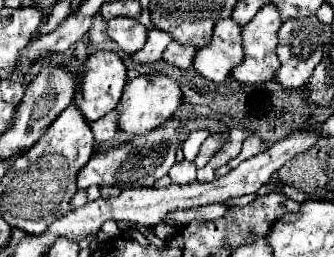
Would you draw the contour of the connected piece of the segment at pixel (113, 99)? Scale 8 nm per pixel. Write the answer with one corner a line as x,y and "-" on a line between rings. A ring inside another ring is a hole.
99,50
91,54
85,60
85,64
79,68
79,86
77,86
73,104
77,104
77,108
83,112
87,122
95,122
107,112
117,108
117,102
121,100
121,90
125,84
127,84
127,68
123,60
115,52

